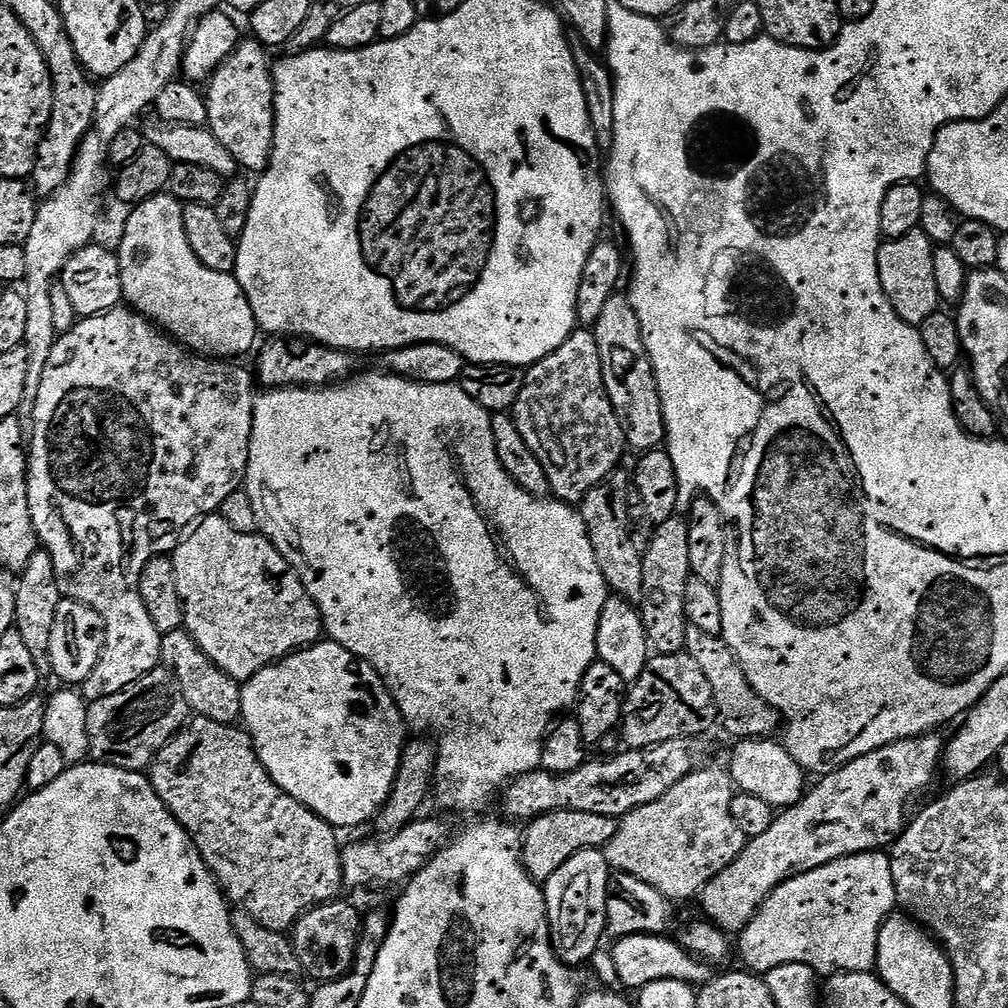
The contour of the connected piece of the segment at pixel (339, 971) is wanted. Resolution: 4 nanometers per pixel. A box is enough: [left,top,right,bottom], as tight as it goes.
[290,902,362,982]

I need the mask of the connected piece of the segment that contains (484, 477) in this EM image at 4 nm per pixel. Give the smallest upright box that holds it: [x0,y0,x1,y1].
[246,372,610,812]

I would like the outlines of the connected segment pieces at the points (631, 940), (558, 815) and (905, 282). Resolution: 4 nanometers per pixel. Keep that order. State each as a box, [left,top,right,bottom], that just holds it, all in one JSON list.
[[610,933,714,990],[522,810,618,882],[878,230,941,326]]

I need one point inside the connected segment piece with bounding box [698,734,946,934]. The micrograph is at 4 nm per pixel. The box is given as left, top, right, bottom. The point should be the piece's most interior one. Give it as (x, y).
(859, 809)

